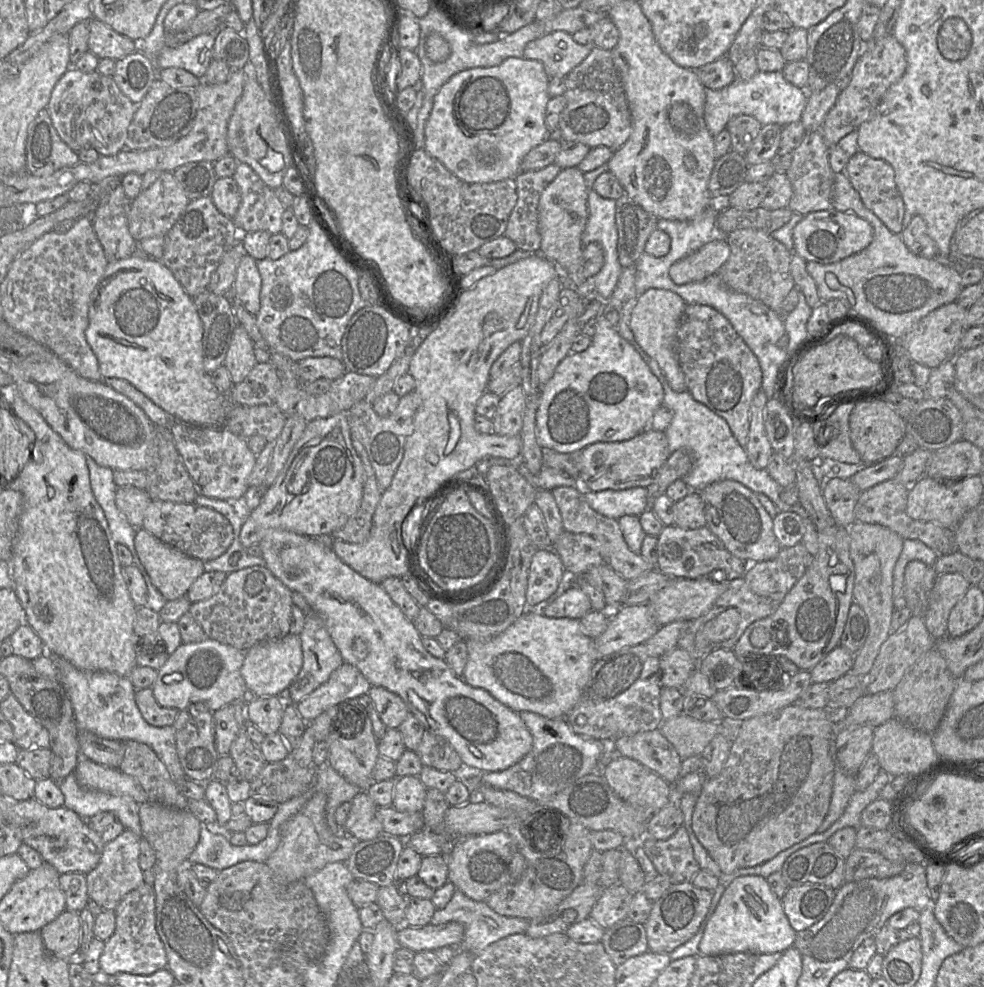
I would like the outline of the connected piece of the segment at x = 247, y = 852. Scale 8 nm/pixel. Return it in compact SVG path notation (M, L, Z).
M302 793L292 799L279 804L278 809L272 820L269 822L269 830L264 840L256 845L247 844L244 846L232 845L228 839L228 834L221 831L219 826L203 826L200 830L199 841L194 851L189 855L187 864L192 865L195 863L203 864L210 868L217 870L218 872L229 868L237 863L243 861L257 861L265 862L268 857L277 849L280 842L280 828L284 822L289 818L297 814L306 801L311 796L311 793Z

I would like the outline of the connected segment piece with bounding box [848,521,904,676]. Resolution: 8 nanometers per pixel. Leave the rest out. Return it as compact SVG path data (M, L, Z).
M855 521L848 527L850 557L854 565L853 600L861 606L868 619L868 635L861 649L854 654L850 672L867 676L881 645L891 633L893 605L893 571L903 548L903 538L877 523Z

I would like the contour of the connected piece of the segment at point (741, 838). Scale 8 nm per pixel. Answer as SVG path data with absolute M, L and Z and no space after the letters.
M791 704L776 712L755 716L742 722L738 736L731 743L729 756L724 767L719 775L714 778L708 778L705 782L695 804L692 816L692 829L696 838L724 874L732 874L741 868L763 864L780 852L817 833L818 828L828 813L832 796L836 762L829 753L829 746L837 732L837 716L831 714L826 709L812 709L799 704Z

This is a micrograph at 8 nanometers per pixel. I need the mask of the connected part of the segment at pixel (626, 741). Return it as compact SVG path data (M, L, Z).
M659 729L623 736L613 742L615 754L633 759L670 785L679 777L682 758Z

